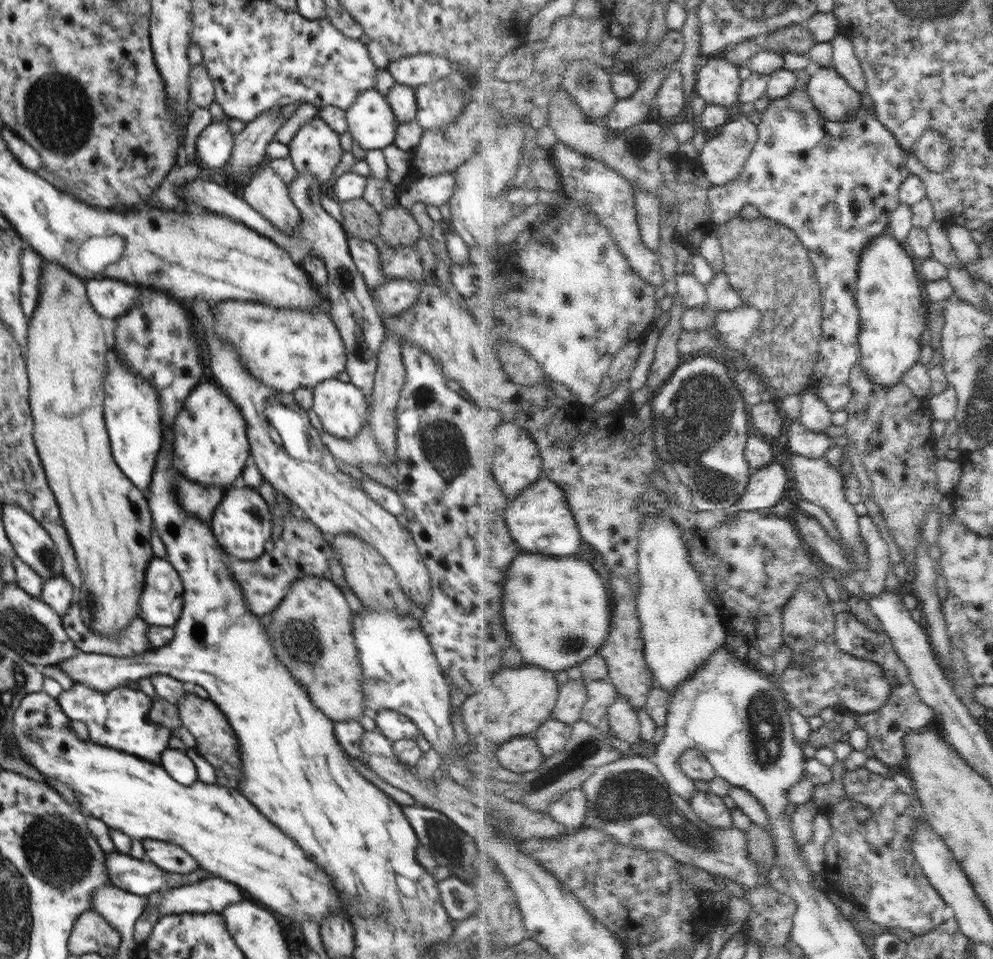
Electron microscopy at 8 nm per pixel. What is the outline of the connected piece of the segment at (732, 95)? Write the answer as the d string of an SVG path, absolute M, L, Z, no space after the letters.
M713 56L708 59L705 67L697 71L697 92L702 95L708 103L720 104L722 106L734 106L741 100L741 88L743 80L740 78L740 67L726 57Z

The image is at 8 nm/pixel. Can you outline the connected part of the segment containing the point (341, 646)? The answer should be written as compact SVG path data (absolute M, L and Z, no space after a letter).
M304 575L289 584L280 604L270 613L271 623L267 628L274 654L280 663L290 671L293 679L306 689L314 706L334 722L359 721L362 714L368 713L359 679L362 666L352 632L353 612L343 591L332 581L318 575Z

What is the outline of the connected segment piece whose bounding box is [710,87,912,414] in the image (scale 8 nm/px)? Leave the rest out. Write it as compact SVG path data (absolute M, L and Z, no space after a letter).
M802 87L786 98L773 100L770 108L760 116L761 137L744 172L731 183L722 187L713 185L710 189L713 220L716 226L728 224L746 206L753 205L763 216L793 229L809 248L825 298L821 359L809 389L814 390L836 414L852 403L855 396L851 384L853 370L863 360L861 308L858 304L861 256L874 239L888 231L893 214L903 204L902 185L912 175L909 152L899 143L896 134L879 119L875 109L864 106L860 108L856 120L833 122L823 116L813 98Z

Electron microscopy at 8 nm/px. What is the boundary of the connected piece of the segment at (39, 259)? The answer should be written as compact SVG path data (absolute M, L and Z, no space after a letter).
M30 246L22 248L21 264L21 307L28 319L36 310L41 295L41 272L43 271L43 257Z

